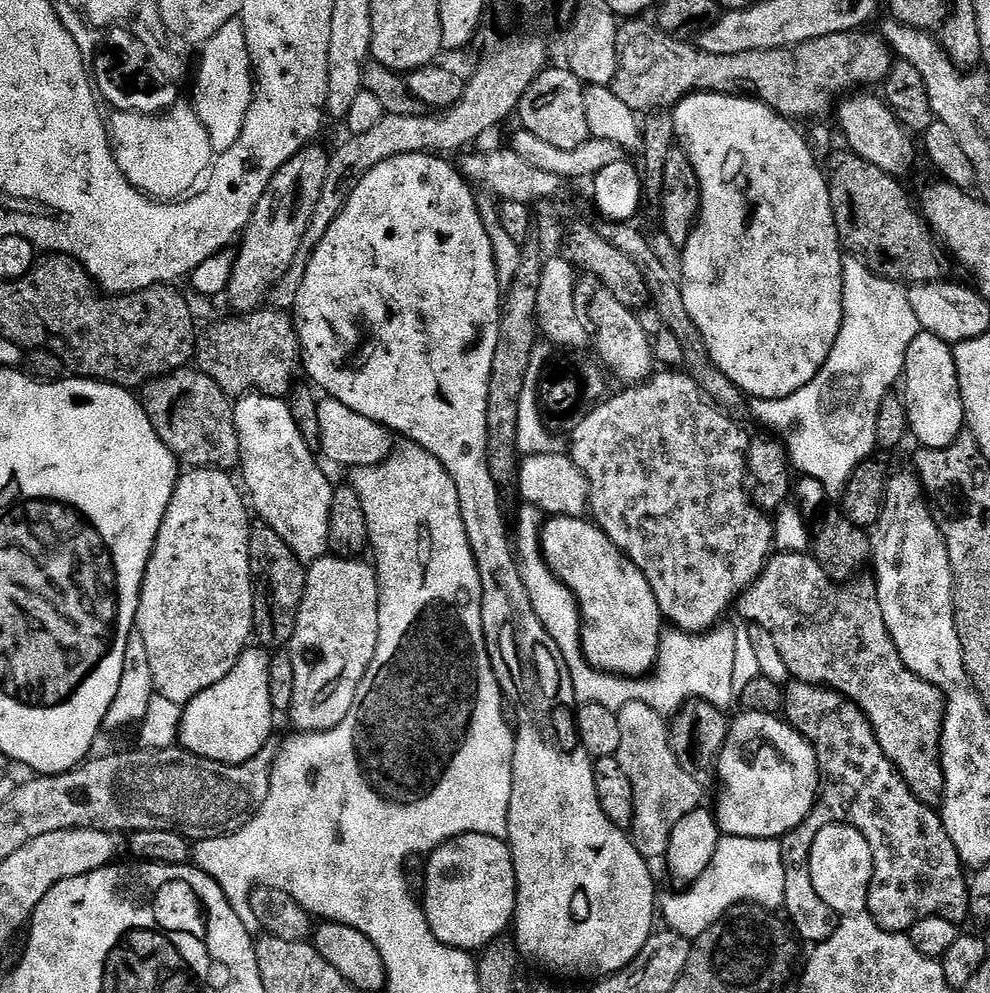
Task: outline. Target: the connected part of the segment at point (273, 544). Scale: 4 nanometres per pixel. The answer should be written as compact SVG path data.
M256 522L248 529L248 557L252 571L252 618L257 633L287 629L290 617L300 607L306 575L305 561L296 556L287 543L270 525Z

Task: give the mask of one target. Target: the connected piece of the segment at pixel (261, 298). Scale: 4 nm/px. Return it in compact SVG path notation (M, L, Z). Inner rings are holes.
M279 170L271 173L271 178L265 188L265 192L258 198L251 218L242 231L240 248L234 260L232 270L228 272L228 283L222 293L230 312L237 315L248 315L259 311L274 284L271 277L286 265L283 256L286 253L295 253L296 240L294 238L293 212L298 193L307 182L297 176L295 171ZM272 224L272 236L268 227Z

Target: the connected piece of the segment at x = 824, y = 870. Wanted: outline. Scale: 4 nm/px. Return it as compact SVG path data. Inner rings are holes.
M848 822L824 824L815 829L816 837L808 854L810 882L818 898L827 908L841 917L860 914L868 903L868 887L872 880L872 855L869 841Z

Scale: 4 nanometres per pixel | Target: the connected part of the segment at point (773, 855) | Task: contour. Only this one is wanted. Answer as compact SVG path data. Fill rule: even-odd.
M724 836L716 852L712 855L711 867L703 878L685 896L676 896L668 905L663 905L662 916L673 929L688 930L699 924L711 926L732 907L733 904L751 902L756 906L771 905L772 886L774 880L768 876L768 868L772 868L778 859L778 844L772 838L755 836ZM705 879L705 880L704 880ZM720 883L720 884L716 884Z

